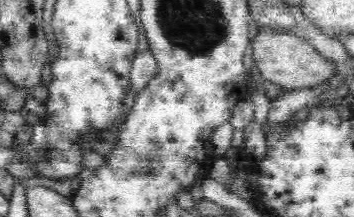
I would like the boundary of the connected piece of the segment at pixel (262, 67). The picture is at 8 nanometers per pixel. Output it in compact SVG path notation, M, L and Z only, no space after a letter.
M260 27L256 31L258 34L251 41L253 68L259 71L263 81L280 85L284 91L289 91L324 84L338 74L338 66L333 60L327 60L305 38L296 36L292 31L277 31L270 27Z

